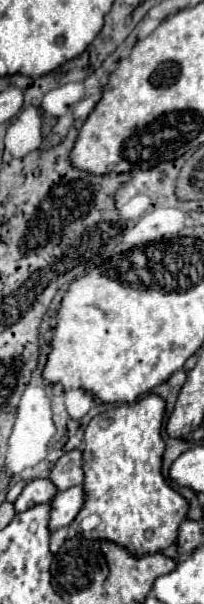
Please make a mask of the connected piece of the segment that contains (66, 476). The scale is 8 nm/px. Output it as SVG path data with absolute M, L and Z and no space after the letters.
M79 449L75 451L69 451L65 453L57 465L51 469L51 475L49 479L57 485L59 491L65 491L69 487L75 487L75 485L83 485L83 469L81 469L81 463L83 463L83 453Z

